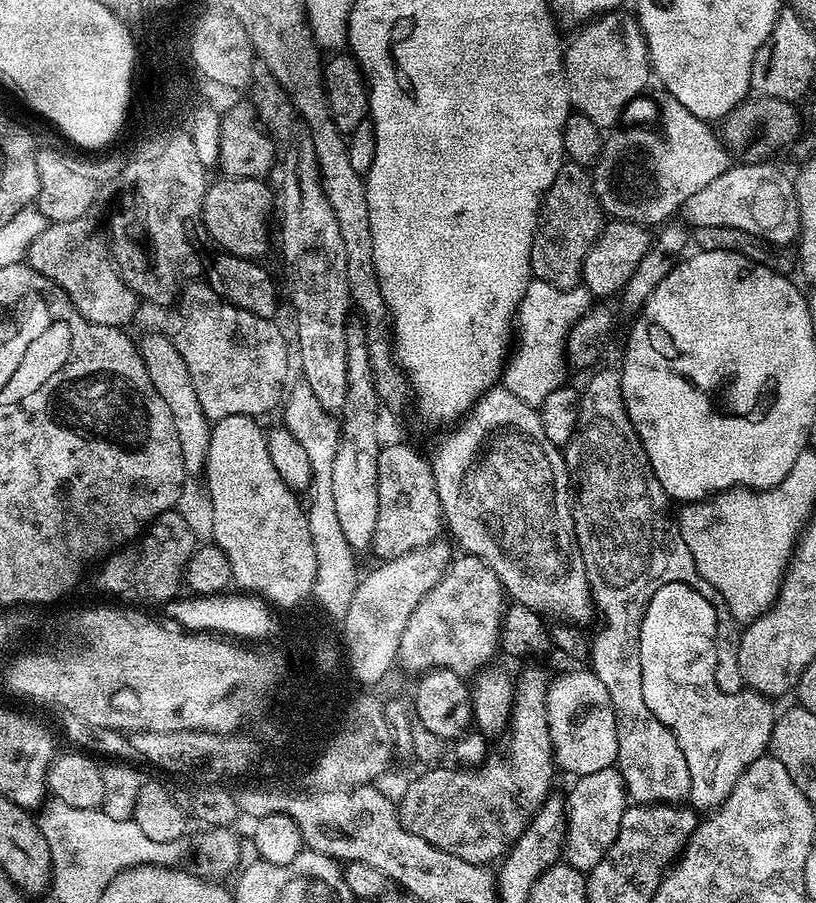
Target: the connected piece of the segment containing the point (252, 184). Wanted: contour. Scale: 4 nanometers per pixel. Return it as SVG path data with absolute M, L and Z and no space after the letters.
M231 178L213 179L209 183L202 202L202 218L211 243L217 244L229 256L241 256L247 260L256 260L268 248L268 215L274 212L274 192L264 185L263 179L233 180Z

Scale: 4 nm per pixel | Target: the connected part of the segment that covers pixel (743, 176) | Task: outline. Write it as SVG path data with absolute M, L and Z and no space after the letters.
M772 162L731 165L726 171L710 182L705 189L692 194L690 198L681 206L681 219L691 227L704 226L730 226L744 230L765 243L772 243L776 248L786 248L784 246L797 241L800 235L800 207L798 206L796 185L790 176L786 176Z

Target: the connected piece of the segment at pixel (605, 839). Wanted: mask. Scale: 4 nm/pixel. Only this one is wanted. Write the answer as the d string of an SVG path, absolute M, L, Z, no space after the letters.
M614 766L577 777L573 783L574 786L564 800L567 830L562 856L565 863L586 874L601 861L605 850L617 837L622 814L628 807L628 799L624 779Z

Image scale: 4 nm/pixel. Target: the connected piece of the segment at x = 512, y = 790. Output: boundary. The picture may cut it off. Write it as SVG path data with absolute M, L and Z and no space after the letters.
M528 668L520 677L515 677L512 714L508 717L508 733L503 741L504 752L489 751L484 761L475 766L429 767L405 790L404 797L398 800L398 815L410 834L426 838L426 842L438 846L438 850L446 850L446 854L454 854L454 858L466 858L466 862L485 866L491 865L491 860L499 861L507 853L553 791L552 779L558 773L546 710L549 683L550 676L540 668Z

